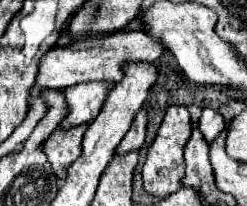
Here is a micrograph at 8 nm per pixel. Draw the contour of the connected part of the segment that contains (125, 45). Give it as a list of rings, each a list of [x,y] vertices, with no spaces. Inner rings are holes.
[[[120,31],[106,37],[90,37],[82,41],[72,41],[68,45],[54,45],[38,63],[38,79],[34,89],[40,93],[42,87],[66,89],[86,81],[120,81],[122,65],[126,61],[148,61],[154,63],[166,53],[164,45],[142,31]]]

